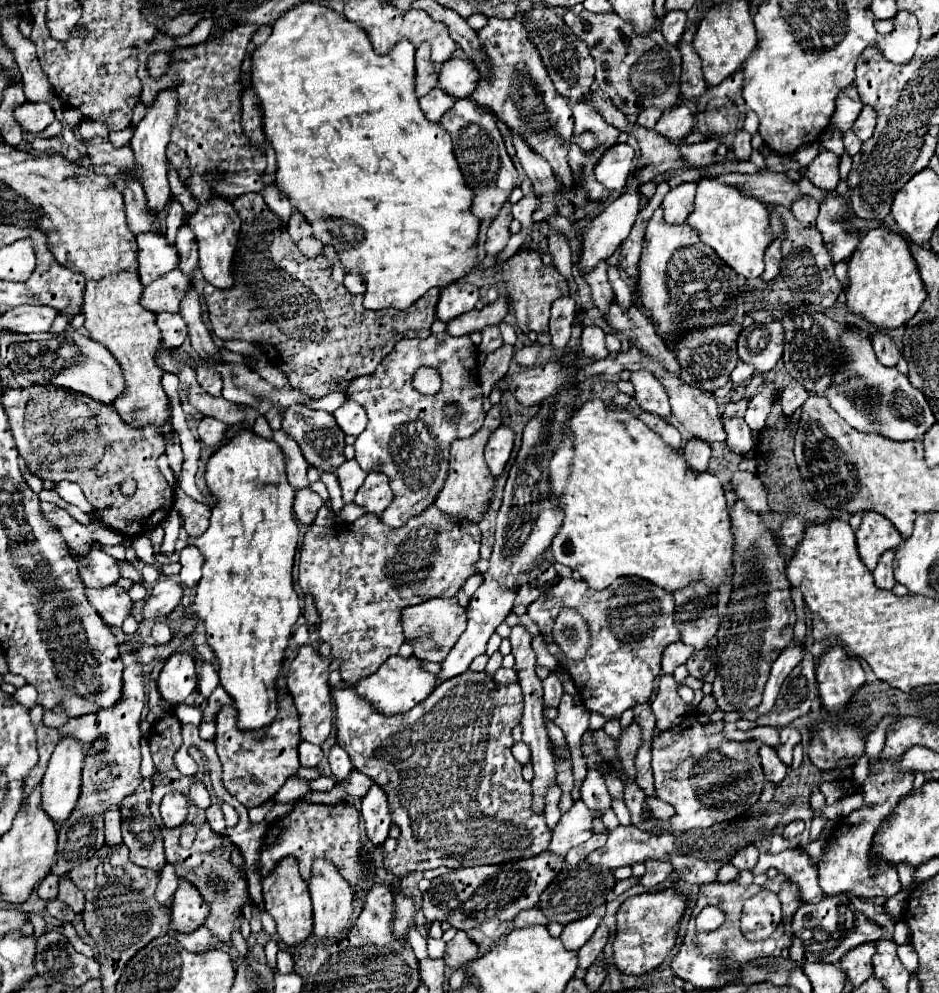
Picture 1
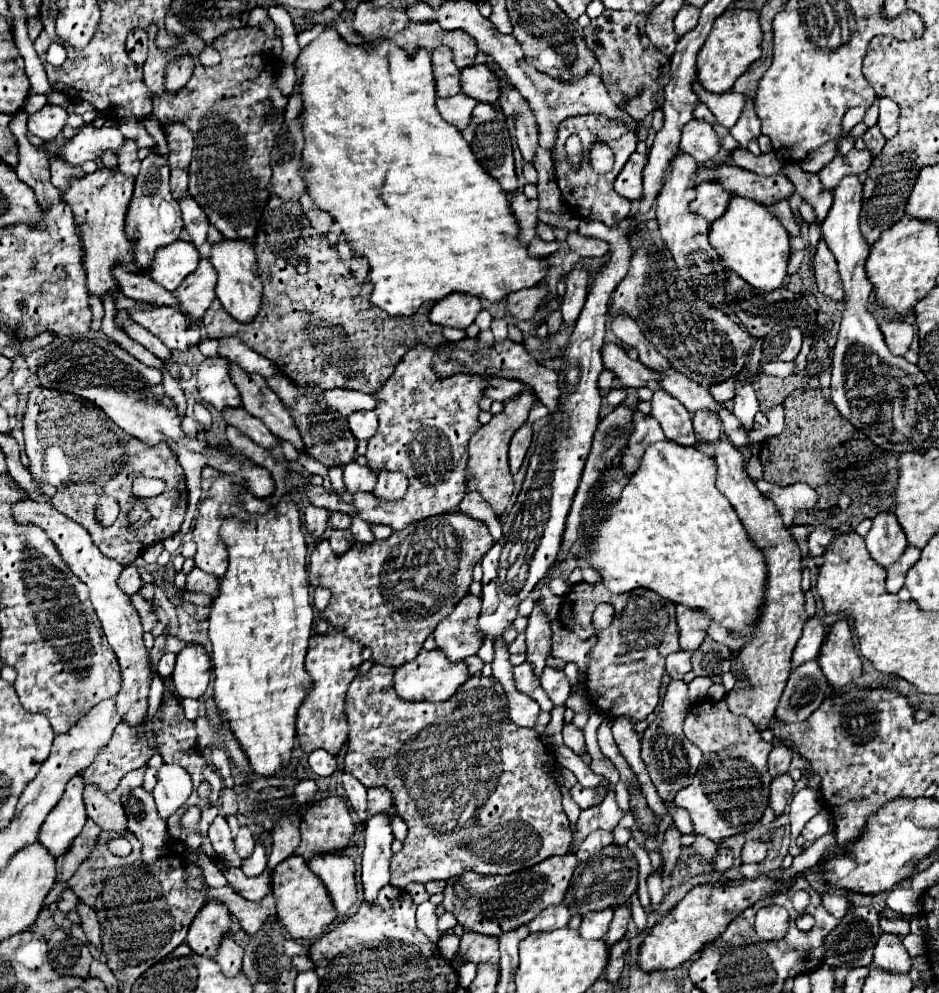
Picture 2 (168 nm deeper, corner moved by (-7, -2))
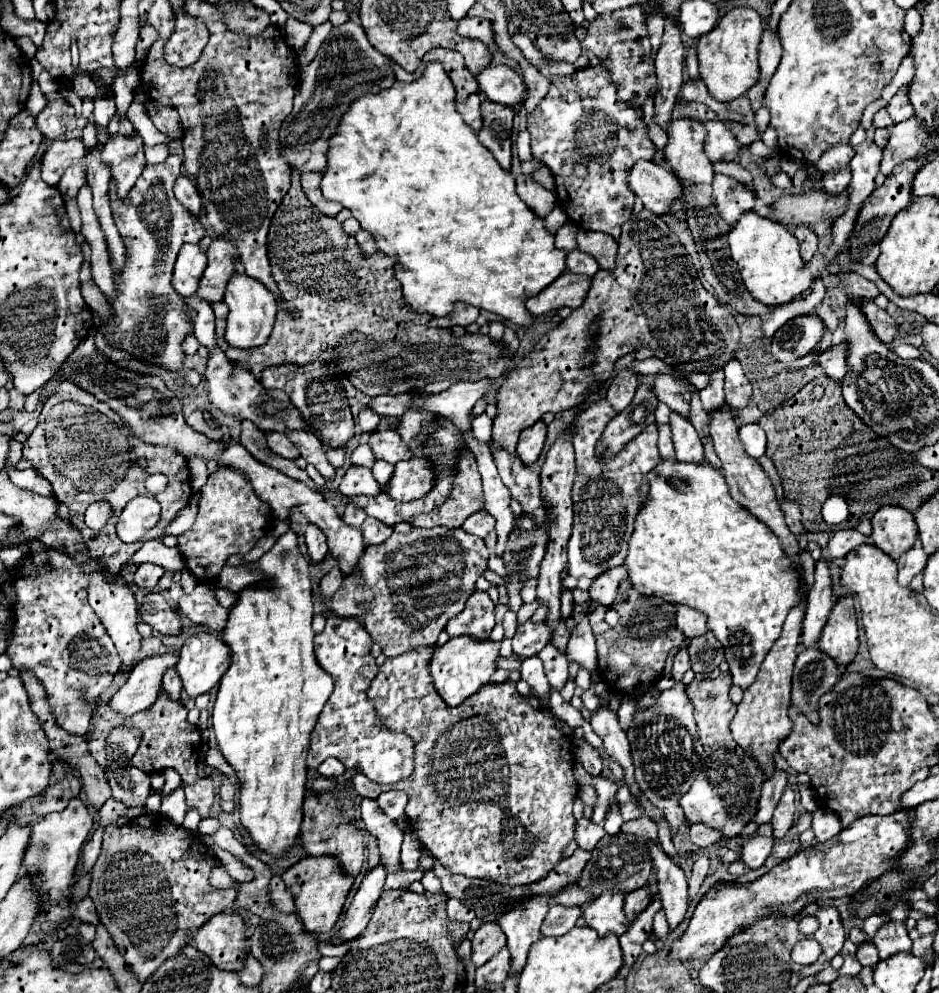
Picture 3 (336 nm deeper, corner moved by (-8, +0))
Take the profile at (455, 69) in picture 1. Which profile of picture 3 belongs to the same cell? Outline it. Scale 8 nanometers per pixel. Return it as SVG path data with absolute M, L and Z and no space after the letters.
M489 65L483 73L477 75L481 93L487 95L493 103L501 105L519 105L525 101L527 85L523 75L507 65Z

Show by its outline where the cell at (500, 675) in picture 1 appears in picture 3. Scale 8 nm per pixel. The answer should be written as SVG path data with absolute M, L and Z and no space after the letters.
M527 657L521 663L521 679L529 683L531 695L549 697L549 681L543 671L543 663L539 657Z

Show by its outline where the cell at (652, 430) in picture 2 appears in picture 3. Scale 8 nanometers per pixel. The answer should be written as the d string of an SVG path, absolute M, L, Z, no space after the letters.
M600 399L585 407L581 415L571 423L571 443L575 447L577 477L573 481L573 535L569 539L569 567L567 573L573 577L597 579L605 571L623 565L627 557L627 545L633 533L635 517L649 497L647 473L661 461L657 449L657 425L647 425L637 437L633 437L613 459L597 461L595 448L606 424L618 412L607 402Z

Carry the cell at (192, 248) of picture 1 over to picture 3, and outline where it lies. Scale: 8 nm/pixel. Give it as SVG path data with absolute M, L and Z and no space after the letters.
M179 175L177 181L175 181L175 197L177 201L183 203L183 207L187 207L193 215L199 215L201 211L201 197L195 189L195 183L193 179L185 177L185 175Z

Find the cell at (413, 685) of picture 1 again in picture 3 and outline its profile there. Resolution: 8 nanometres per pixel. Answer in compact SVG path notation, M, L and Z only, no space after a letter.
M469 635L451 637L443 647L437 647L429 671L435 681L435 689L443 697L443 701L449 707L457 707L467 697L475 695L483 685L487 685L497 671L497 661L501 657L499 651L501 643L495 643L491 639L473 639Z

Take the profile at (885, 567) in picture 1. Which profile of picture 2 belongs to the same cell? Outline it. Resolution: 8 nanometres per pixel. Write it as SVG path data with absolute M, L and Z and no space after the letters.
M910 545L910 547L906 547L904 555L888 569L886 589L890 589L890 593L898 593L900 591L900 587L904 585L904 575L910 569L910 565L914 565L914 561L918 561L918 555L920 555L920 551Z

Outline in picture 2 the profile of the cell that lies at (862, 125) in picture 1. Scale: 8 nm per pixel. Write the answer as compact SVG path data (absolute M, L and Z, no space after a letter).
M880 99L878 105L880 105L880 117L878 117L876 127L882 131L886 139L892 139L894 131L898 131L898 123L896 123L898 105L894 105L894 101L888 101L888 99Z

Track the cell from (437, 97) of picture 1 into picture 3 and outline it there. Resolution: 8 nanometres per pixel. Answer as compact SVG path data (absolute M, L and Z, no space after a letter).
M471 95L471 99L467 99L467 103L457 105L457 111L461 113L463 121L475 131L479 131L483 127L483 117L481 117L479 107L481 107L481 97L479 95Z

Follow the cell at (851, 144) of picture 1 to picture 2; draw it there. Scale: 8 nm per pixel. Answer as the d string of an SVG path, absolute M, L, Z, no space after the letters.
M870 127L864 135L862 135L864 143L866 143L866 149L872 153L872 155L878 155L882 151L882 145L886 143L886 139L882 137L880 129L878 127Z

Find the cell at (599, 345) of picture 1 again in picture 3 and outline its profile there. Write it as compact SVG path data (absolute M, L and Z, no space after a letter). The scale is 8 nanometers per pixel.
M657 375L653 387L659 401L663 401L671 411L679 411L681 417L689 419L689 401L697 391L691 383L685 383L673 375Z

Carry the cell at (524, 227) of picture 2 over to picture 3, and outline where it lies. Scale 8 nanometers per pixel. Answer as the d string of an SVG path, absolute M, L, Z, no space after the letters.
M517 175L517 193L541 217L547 217L555 207L555 195L531 175Z

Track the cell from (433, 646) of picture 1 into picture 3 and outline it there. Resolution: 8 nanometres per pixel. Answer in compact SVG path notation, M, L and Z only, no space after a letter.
M475 591L471 599L467 599L467 607L447 623L445 631L449 637L471 635L475 639L487 639L495 627L495 603L489 593Z

